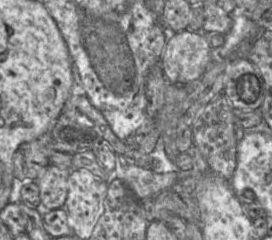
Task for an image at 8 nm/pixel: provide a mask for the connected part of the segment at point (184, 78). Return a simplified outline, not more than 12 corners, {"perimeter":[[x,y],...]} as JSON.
{"perimeter":[[168,31],[169,83],[196,82],[213,61],[203,31]]}

